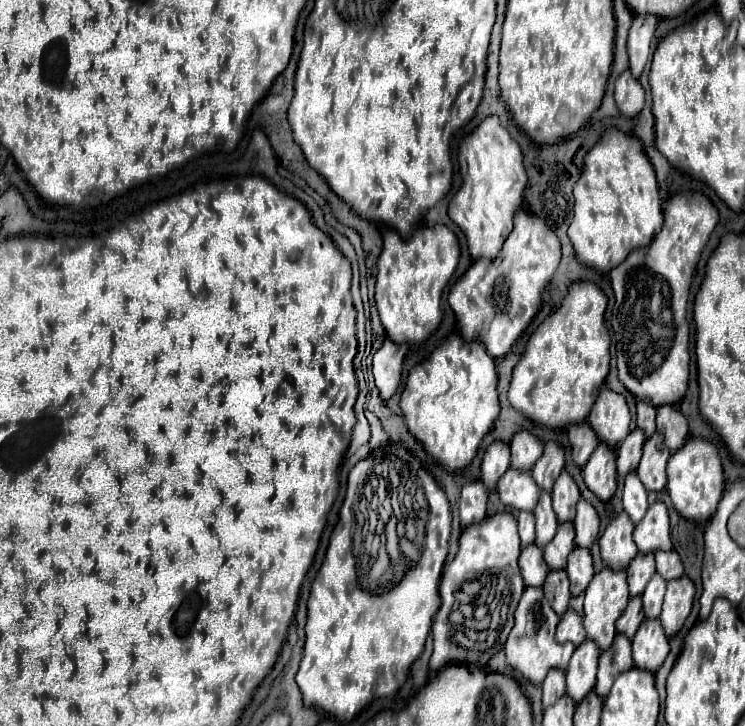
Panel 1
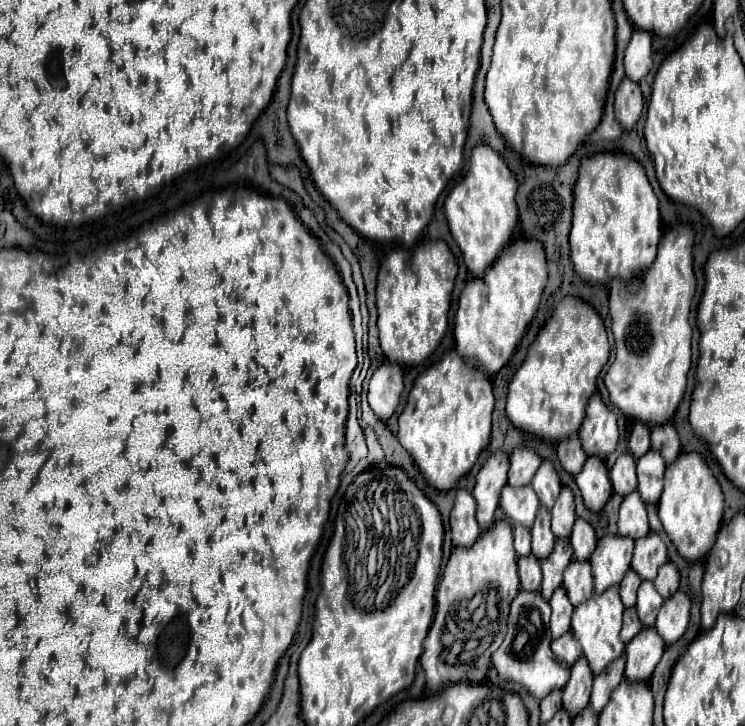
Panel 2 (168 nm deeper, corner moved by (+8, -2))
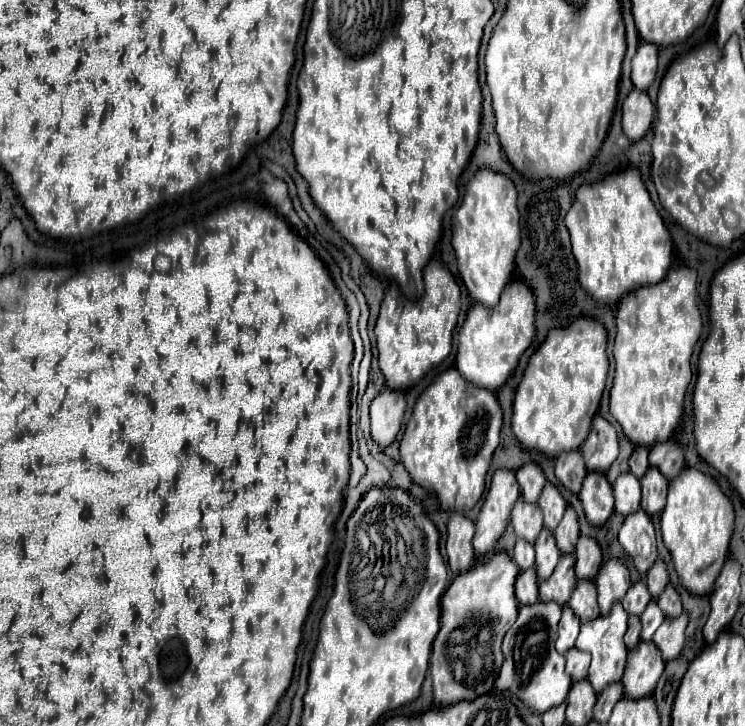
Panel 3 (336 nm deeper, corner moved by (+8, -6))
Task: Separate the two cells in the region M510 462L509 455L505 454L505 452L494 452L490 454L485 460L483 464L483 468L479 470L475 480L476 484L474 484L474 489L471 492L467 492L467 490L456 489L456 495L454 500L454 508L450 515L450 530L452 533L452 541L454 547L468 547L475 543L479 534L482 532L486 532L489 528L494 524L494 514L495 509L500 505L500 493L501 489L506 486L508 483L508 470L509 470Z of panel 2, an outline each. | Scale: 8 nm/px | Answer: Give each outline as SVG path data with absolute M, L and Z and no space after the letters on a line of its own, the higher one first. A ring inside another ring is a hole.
M505 452L490 454L475 480L473 497L476 501L476 517L481 531L486 532L494 524L495 509L500 505L501 489L508 483L509 455Z
M456 489L454 508L450 515L450 530L454 547L468 547L482 533L476 517L476 501L473 493Z

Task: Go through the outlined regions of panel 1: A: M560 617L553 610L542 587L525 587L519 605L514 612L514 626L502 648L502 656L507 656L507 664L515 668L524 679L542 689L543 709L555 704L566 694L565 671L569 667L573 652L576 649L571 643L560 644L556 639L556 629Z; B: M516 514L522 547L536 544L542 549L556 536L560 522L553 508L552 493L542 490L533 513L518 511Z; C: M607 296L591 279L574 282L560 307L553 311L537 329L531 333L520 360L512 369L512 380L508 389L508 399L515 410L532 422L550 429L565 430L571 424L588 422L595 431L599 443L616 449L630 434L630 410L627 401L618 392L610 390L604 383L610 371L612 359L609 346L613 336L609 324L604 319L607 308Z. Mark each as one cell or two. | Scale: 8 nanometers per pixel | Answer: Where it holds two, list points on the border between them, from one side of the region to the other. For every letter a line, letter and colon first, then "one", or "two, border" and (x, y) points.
A: two, border (564, 671), (558, 668), (551, 669), (544, 677), (541, 686)
B: two, border (533, 513), (535, 520), (534, 543)
C: two, border (604, 385), (598, 390), (589, 413), (585, 418), (586, 420)

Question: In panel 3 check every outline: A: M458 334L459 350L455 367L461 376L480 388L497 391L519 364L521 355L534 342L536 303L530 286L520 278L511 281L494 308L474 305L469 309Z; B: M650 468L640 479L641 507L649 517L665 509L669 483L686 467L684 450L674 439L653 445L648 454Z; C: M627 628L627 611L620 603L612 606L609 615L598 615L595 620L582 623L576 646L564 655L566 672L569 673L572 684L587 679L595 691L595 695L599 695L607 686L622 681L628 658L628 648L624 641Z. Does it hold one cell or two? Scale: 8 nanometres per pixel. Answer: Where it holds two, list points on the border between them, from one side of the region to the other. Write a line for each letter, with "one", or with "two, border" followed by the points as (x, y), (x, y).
A: one
B: two, border (650, 466), (653, 465), (669, 481)
C: two, border (574, 647), (589, 655), (590, 662), (587, 669), (587, 678)

